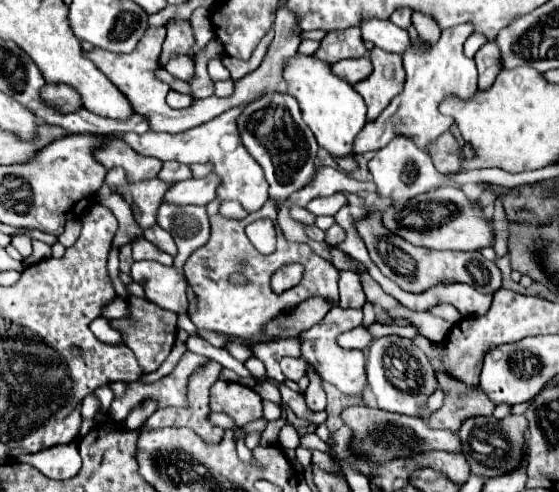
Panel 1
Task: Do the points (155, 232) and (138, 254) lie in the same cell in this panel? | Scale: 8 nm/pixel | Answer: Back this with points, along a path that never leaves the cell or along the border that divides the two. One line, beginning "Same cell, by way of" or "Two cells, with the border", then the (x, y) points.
Two cells, with the border (142, 236), (174, 258)

